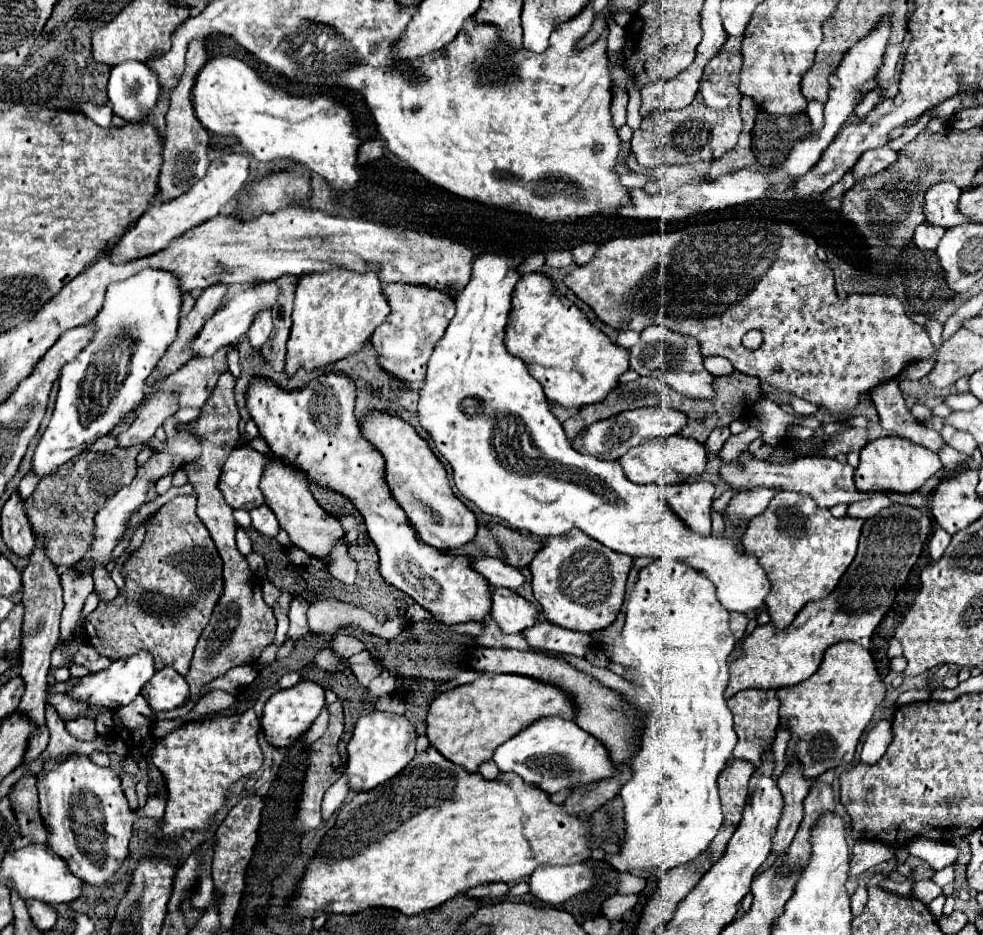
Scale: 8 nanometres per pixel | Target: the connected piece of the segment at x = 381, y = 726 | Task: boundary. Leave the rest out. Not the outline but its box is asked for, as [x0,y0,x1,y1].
[347,710,415,792]

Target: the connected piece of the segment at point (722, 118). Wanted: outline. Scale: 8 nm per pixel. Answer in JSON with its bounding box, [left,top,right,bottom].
[631,36,743,168]

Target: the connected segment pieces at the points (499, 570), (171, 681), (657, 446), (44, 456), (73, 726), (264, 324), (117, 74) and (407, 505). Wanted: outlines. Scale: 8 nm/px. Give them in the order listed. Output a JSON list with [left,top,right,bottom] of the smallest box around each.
[[471,556,525,590],[141,668,189,712],[619,434,707,484],[33,268,183,478],[65,716,99,742],[247,310,273,348],[107,64,159,124],[359,410,479,550]]

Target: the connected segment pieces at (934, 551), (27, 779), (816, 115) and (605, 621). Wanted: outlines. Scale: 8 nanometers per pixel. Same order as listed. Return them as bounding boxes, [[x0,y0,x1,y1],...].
[[929,526,949,560],[9,776,49,850],[807,100,823,130],[529,532,631,632]]

